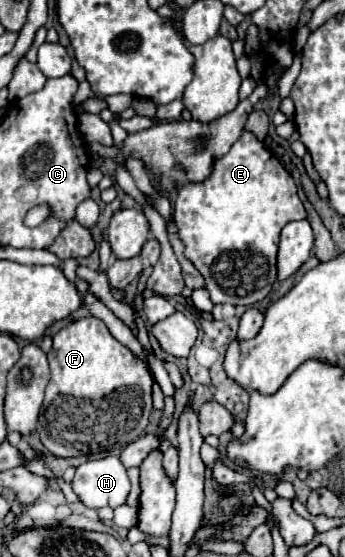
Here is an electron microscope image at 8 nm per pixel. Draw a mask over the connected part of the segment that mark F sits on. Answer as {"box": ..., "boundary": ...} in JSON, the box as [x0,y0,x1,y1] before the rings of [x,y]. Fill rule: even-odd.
{"box":[37,317,153,457],"boundary":[[[83,317],[63,327],[53,337],[53,349],[47,357],[51,381],[45,391],[37,431],[51,455],[81,457],[123,449],[145,431],[153,411],[153,377],[145,361],[121,345],[101,319]],[[131,385],[139,385],[139,391],[117,391]],[[81,399],[93,401],[93,407],[81,407]]]}

